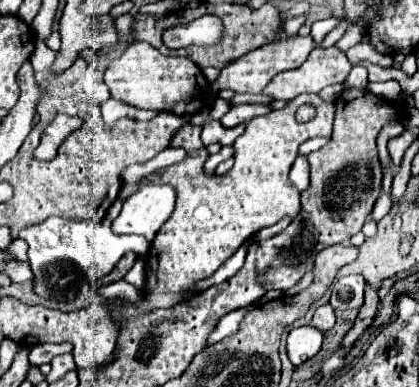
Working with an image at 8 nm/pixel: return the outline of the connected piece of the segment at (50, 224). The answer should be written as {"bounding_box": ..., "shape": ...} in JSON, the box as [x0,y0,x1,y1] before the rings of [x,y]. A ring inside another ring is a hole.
{"bounding_box":[17,216,147,302],"shape":[[[53,216],[43,224],[21,228],[17,238],[23,238],[29,244],[27,256],[33,270],[33,292],[37,296],[57,302],[73,300],[83,282],[93,282],[109,274],[125,252],[135,252],[137,256],[141,256],[141,252],[147,252],[147,240],[143,236],[113,234],[107,218],[73,222]]]}

